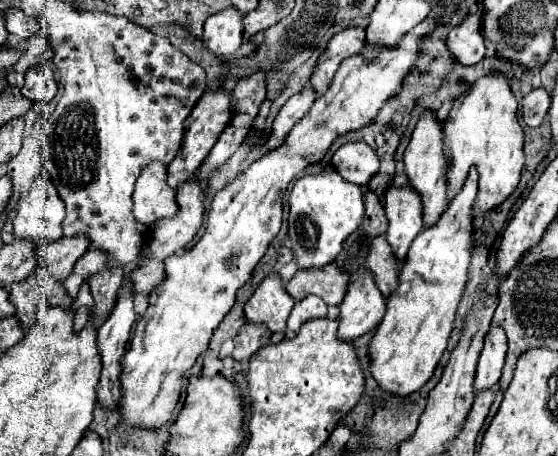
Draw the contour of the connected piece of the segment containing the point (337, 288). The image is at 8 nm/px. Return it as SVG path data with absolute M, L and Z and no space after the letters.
M326 264L324 268L298 270L296 276L286 284L286 292L296 302L310 294L316 294L328 306L338 306L346 296L346 288L348 276L336 264Z

